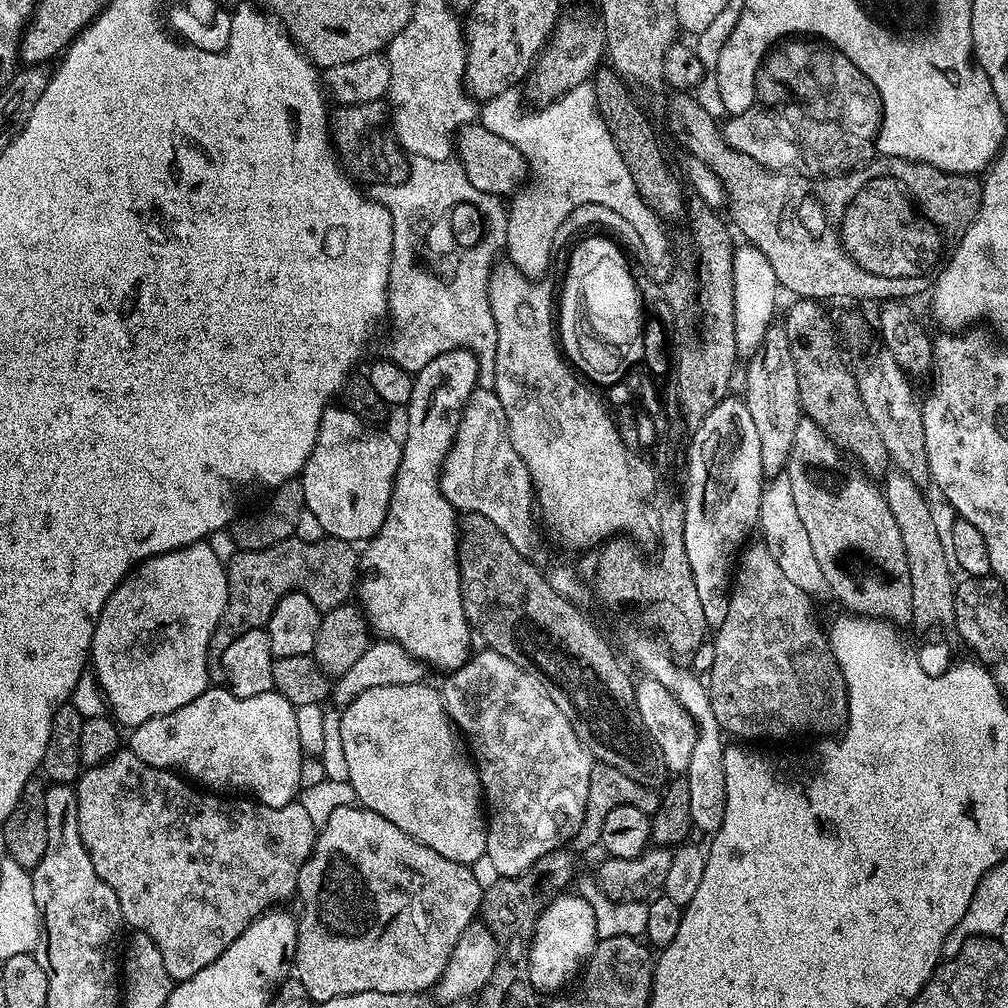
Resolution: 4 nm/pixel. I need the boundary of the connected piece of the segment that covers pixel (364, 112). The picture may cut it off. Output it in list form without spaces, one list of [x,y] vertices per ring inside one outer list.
[[[383,99],[333,107],[330,112],[330,139],[335,151],[339,153],[341,165],[352,164],[353,173],[389,171],[392,180],[404,180],[410,156],[395,138],[390,123],[390,109]]]

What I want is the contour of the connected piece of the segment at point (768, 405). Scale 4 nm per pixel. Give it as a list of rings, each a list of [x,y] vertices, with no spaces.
[[[776,326],[765,330],[762,344],[746,366],[742,399],[757,429],[758,440],[762,443],[765,477],[779,477],[787,467],[794,432],[802,418],[798,378],[794,369],[793,355],[790,353],[789,339],[786,338],[783,327]]]

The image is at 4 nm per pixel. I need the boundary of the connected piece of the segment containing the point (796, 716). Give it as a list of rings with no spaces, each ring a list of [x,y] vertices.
[[[765,543],[751,544],[739,557],[730,584],[729,610],[721,628],[714,632],[712,669],[706,675],[706,687],[716,723],[725,733],[740,732],[745,728],[748,732],[761,732],[776,740],[796,736],[799,732],[831,733],[828,732],[831,728],[841,727],[846,704],[838,687],[840,669],[832,659],[825,633],[812,625],[813,601],[782,574],[780,565]]]

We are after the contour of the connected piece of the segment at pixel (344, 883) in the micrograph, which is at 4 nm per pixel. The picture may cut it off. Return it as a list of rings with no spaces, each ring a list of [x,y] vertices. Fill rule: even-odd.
[[[363,806],[341,807],[330,814],[330,818],[319,825],[316,841],[312,847],[310,858],[302,866],[296,883],[296,896],[300,900],[298,923],[296,926],[296,951],[294,953],[295,979],[302,982],[308,999],[317,1002],[338,995],[357,994],[363,991],[385,991],[387,994],[395,992],[420,992],[429,990],[444,973],[446,962],[458,942],[458,938],[465,936],[466,926],[470,926],[480,911],[480,897],[482,883],[472,873],[473,869],[467,864],[450,862],[450,858],[442,858],[442,854],[434,854],[430,846],[422,846],[410,834],[398,830],[394,822],[382,818],[382,814],[374,814]]]

